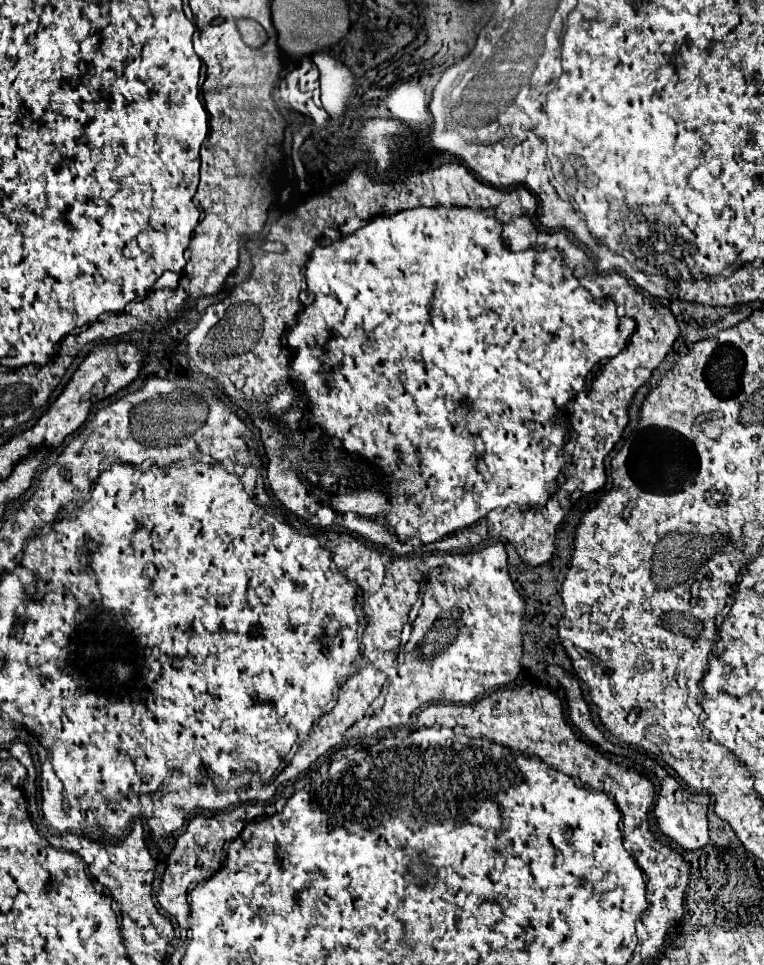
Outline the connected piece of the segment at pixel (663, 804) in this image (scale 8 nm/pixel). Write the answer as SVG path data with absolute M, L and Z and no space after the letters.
M648 760L648 770L654 772L658 776L660 782L660 796L656 802L656 826L658 826L658 834L666 836L668 840L672 840L674 844L678 844L684 850L700 850L708 844L708 804L710 804L710 796L706 794L696 794L696 810L690 810L690 806L694 808L694 802L690 804L690 794L686 794L686 790L682 790L682 786L666 772L662 770L658 764L654 764L652 760Z

